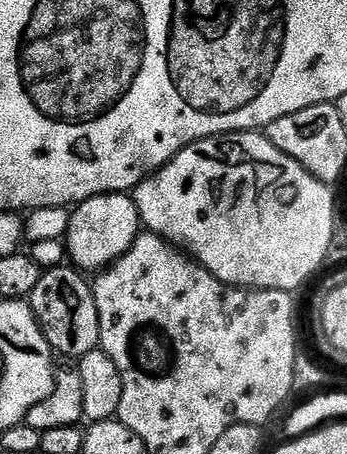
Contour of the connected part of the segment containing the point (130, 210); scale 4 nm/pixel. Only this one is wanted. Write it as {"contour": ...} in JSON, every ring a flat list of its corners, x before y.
{"contour":[[128,194,96,195,72,208,63,247,67,252,67,259,69,257,68,262,78,271,100,273,116,259,123,257,123,253,131,249,142,231,143,224,137,212,137,204]]}

